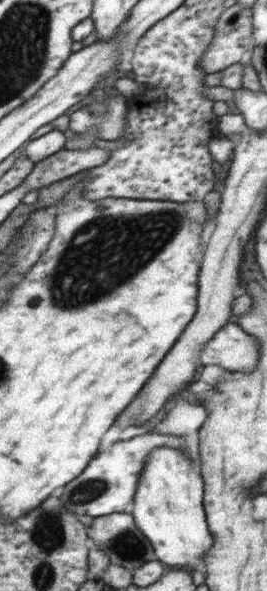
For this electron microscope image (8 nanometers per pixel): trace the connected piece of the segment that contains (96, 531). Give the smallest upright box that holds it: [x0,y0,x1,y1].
[87,513,157,571]

